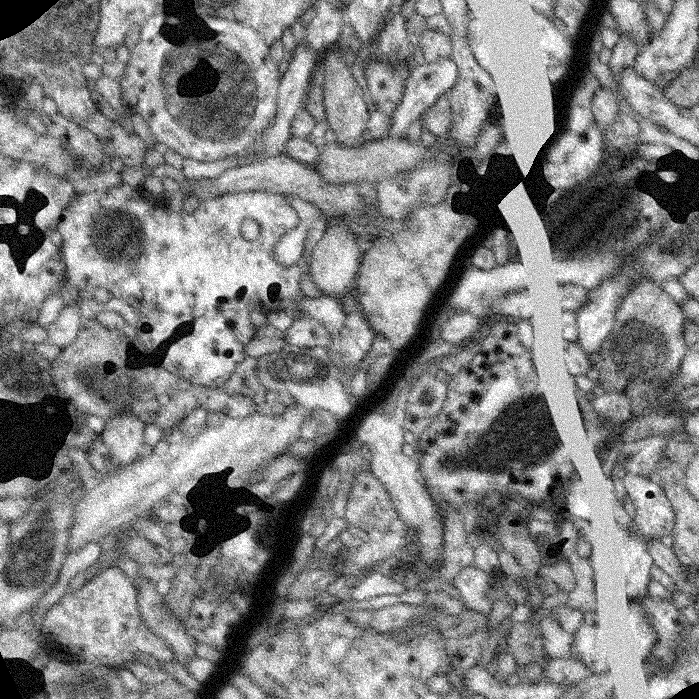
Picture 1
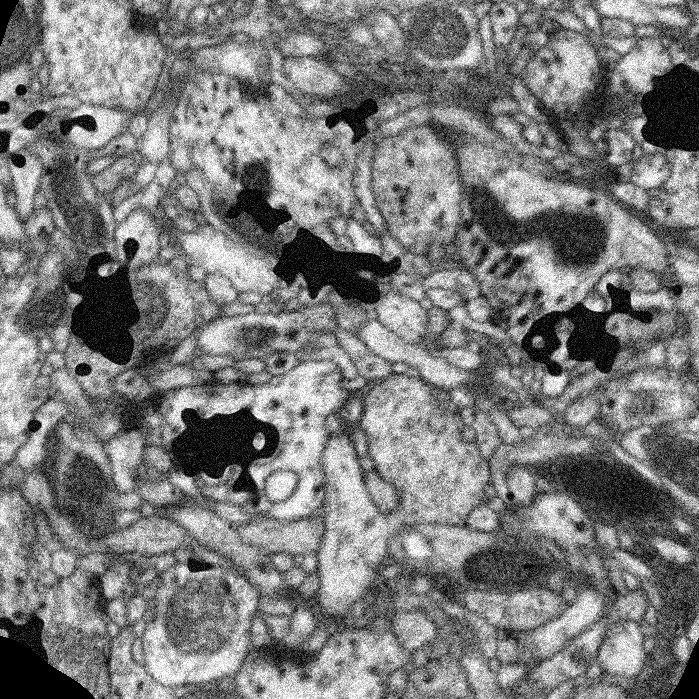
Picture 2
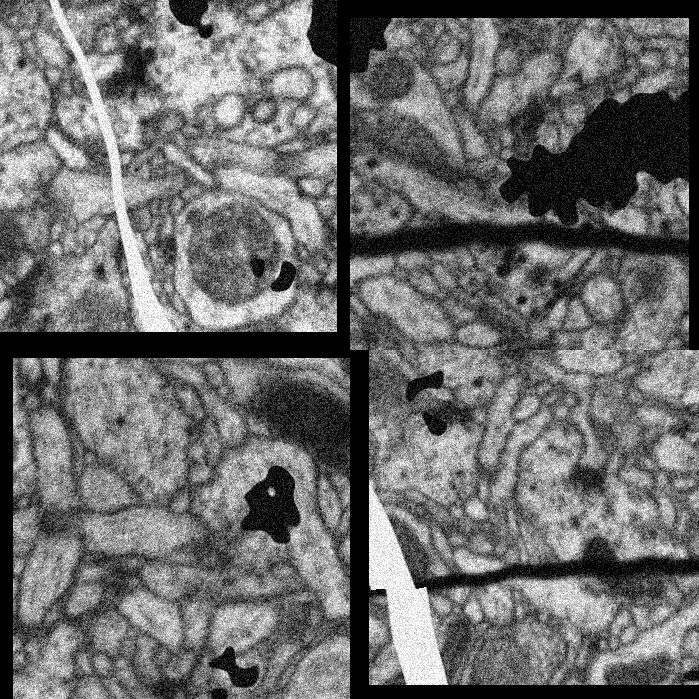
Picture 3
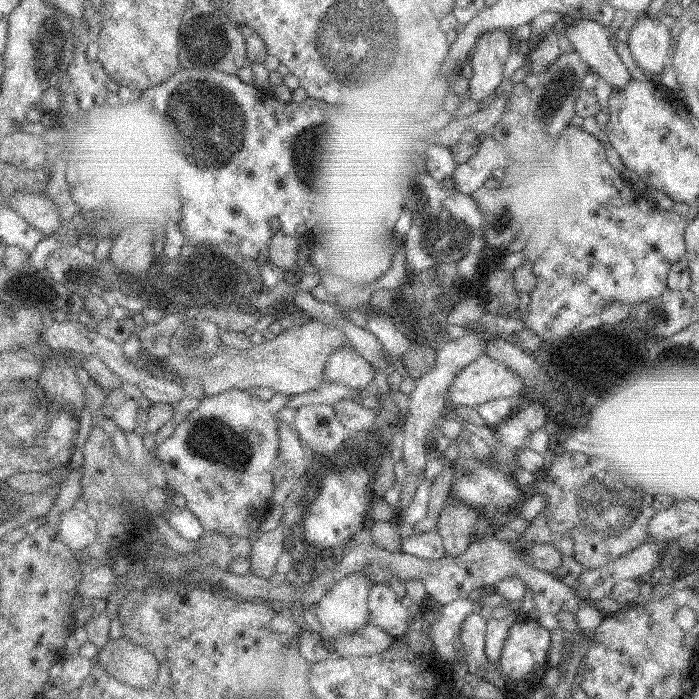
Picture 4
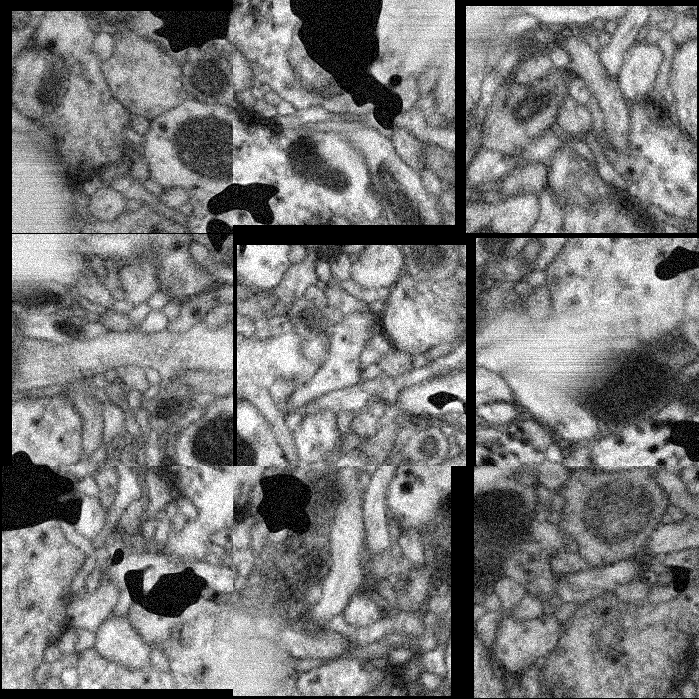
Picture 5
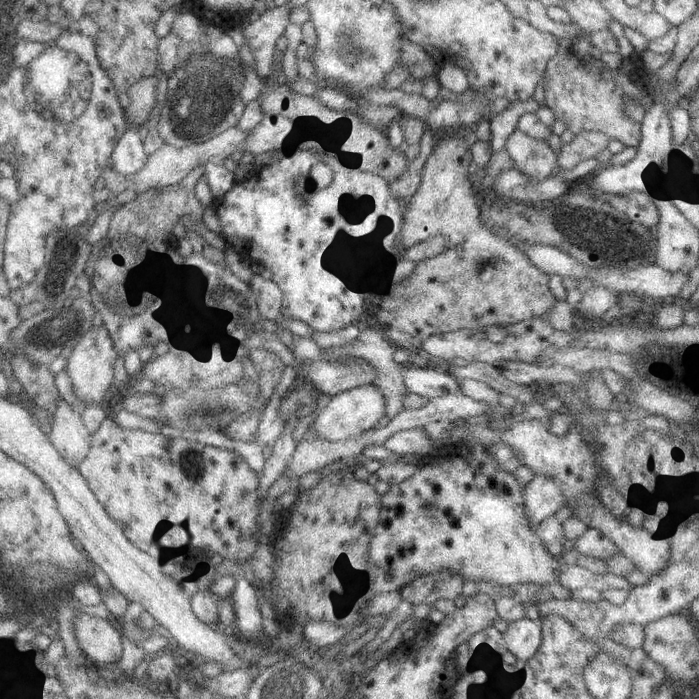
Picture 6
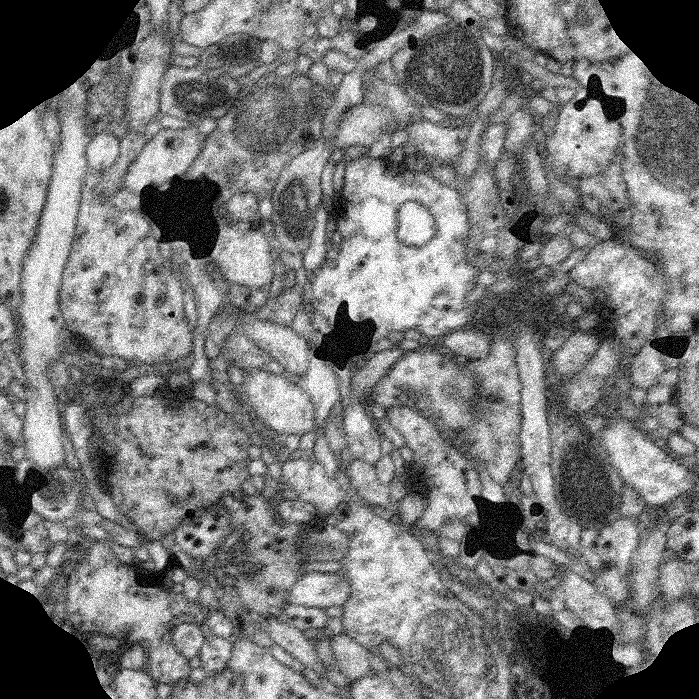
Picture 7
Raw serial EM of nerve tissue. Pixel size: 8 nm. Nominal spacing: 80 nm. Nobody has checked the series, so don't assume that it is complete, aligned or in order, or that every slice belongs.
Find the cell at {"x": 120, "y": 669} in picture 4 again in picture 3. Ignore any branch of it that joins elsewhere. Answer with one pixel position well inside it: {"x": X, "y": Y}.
{"x": 583, "y": 352}

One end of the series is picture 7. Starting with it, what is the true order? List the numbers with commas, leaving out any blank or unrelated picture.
7, 6, 2, 3, 1, 5, 4

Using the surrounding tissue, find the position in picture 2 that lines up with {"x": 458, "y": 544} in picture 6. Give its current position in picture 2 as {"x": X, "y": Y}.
{"x": 551, "y": 215}

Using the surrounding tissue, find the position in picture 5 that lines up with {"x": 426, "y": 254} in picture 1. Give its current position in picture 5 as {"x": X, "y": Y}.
{"x": 454, "y": 302}

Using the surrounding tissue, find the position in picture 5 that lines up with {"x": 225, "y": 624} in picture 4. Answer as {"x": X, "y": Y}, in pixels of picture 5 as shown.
{"x": 228, "y": 624}

